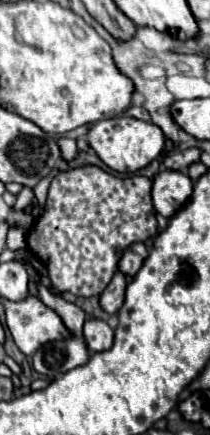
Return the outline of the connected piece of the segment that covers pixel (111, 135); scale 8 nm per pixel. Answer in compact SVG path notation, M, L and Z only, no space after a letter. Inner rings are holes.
M125 114L119 118L109 118L109 120L91 124L91 128L87 132L87 140L89 140L89 146L103 160L103 164L107 164L111 170L121 172L121 174L127 174L127 172L131 174L131 172L145 168L151 160L155 160L161 154L161 150L165 146L165 136L157 124L143 122L143 120L125 116Z

